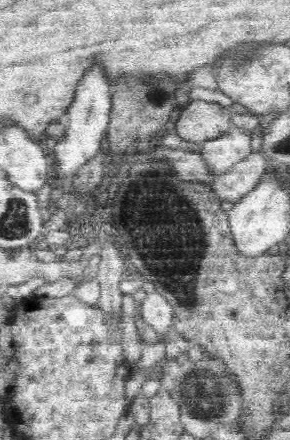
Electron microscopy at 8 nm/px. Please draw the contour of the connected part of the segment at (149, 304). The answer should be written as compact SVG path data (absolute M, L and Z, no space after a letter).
M155 288L143 298L140 313L144 321L160 333L169 331L169 337L175 335L172 329L172 305Z

